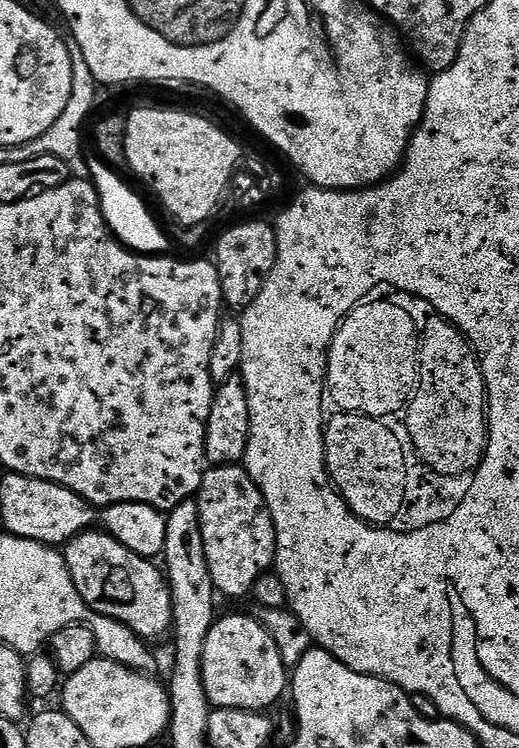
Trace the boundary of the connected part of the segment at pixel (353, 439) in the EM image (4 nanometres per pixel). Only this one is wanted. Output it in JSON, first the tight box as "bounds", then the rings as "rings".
{"bounds":[324,412,404,520],"rings":[[[388,412],[374,413],[374,420],[356,416],[350,413],[349,416],[342,416],[336,420],[326,420],[324,426],[324,457],[332,467],[332,472],[340,484],[340,494],[344,496],[344,510],[348,515],[362,518],[362,520],[388,520],[394,516],[394,512],[400,506],[402,492],[404,492],[404,462],[402,452],[398,448],[398,438],[390,428],[382,426],[382,418]]]}

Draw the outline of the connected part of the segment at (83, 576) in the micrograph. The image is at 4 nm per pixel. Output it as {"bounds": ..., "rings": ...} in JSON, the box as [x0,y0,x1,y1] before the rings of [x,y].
{"bounds":[63,530,173,642],"rings":[[[103,530],[79,532],[68,541],[63,554],[78,594],[93,613],[118,621],[129,633],[148,642],[173,627],[169,582],[165,573],[152,565],[155,563],[149,557],[134,554]]]}

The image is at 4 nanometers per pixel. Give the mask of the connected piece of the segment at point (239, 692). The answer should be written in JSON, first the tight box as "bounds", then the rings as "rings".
{"bounds":[201,615,290,712],"rings":[[[221,615],[219,619],[215,621],[215,624],[209,631],[209,636],[205,640],[204,657],[201,660],[201,672],[204,675],[205,692],[208,694],[208,701],[212,708],[242,708],[248,712],[262,712],[271,709],[271,704],[276,704],[280,700],[280,695],[285,695],[286,689],[290,684],[290,669],[287,664],[284,663],[282,654],[278,648],[278,642],[275,638],[269,634],[266,630],[266,626],[261,624],[259,619],[255,615],[252,616],[224,616]]]}

